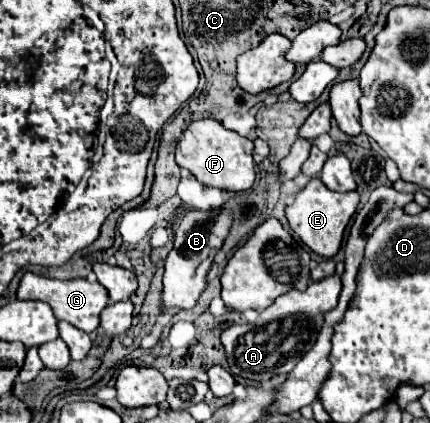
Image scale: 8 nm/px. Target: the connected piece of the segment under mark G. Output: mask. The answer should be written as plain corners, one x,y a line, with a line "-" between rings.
26,272
20,280
18,286
18,300
42,300
50,304
54,310
54,316
58,320
66,320
72,326
84,330
84,332
94,332
100,324
100,312
108,306
108,294
98,282
88,282
86,278
74,278
74,280
54,280
54,278
44,278
32,272

